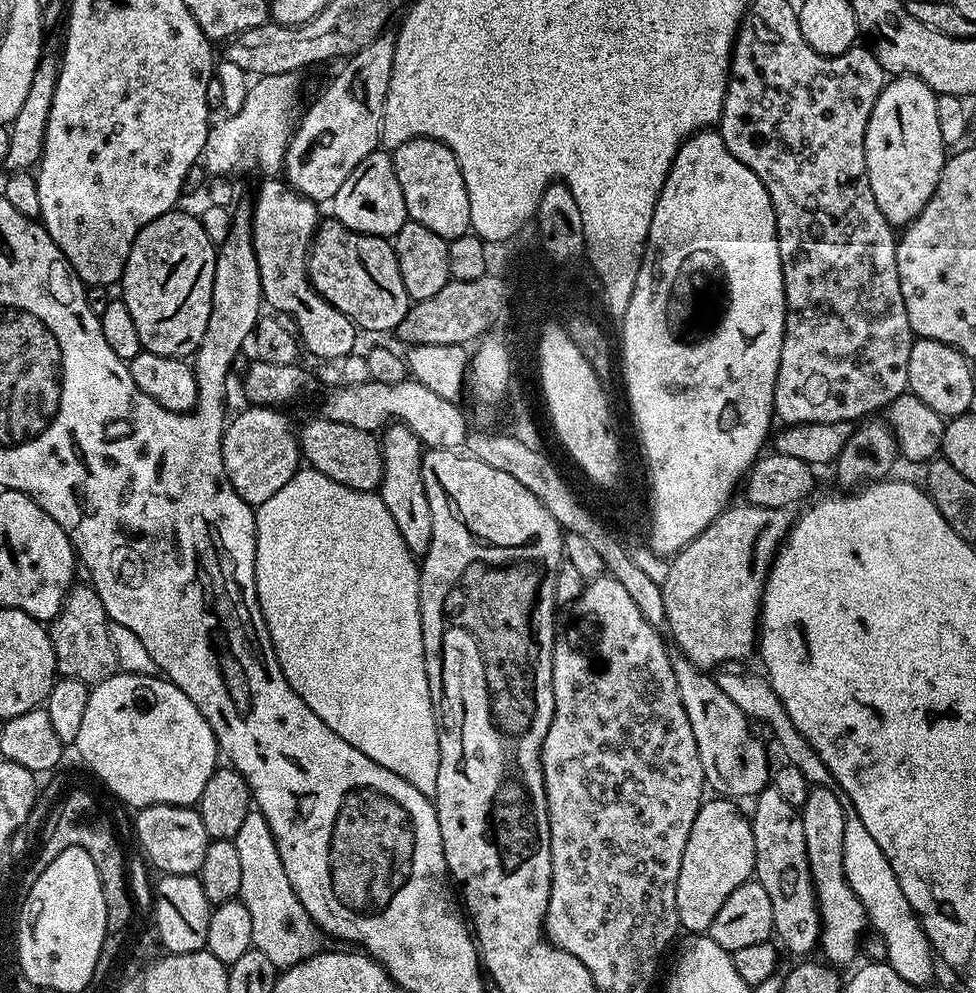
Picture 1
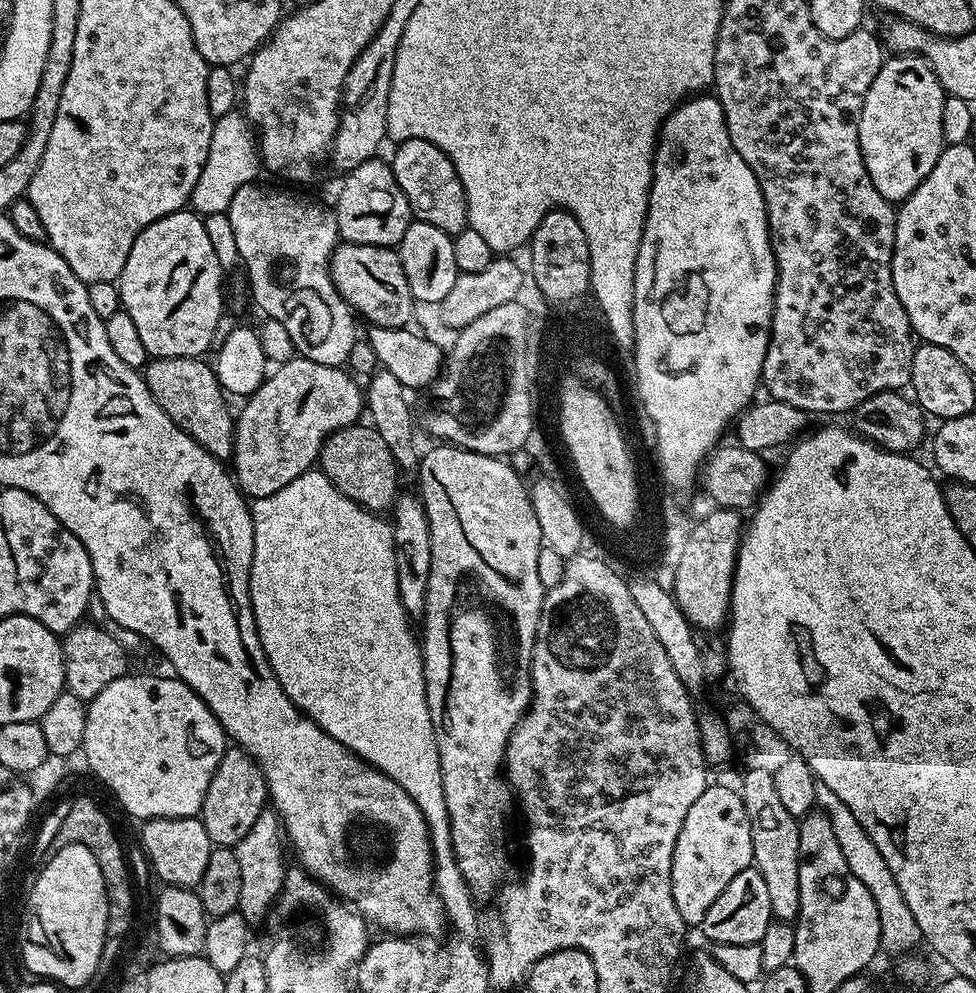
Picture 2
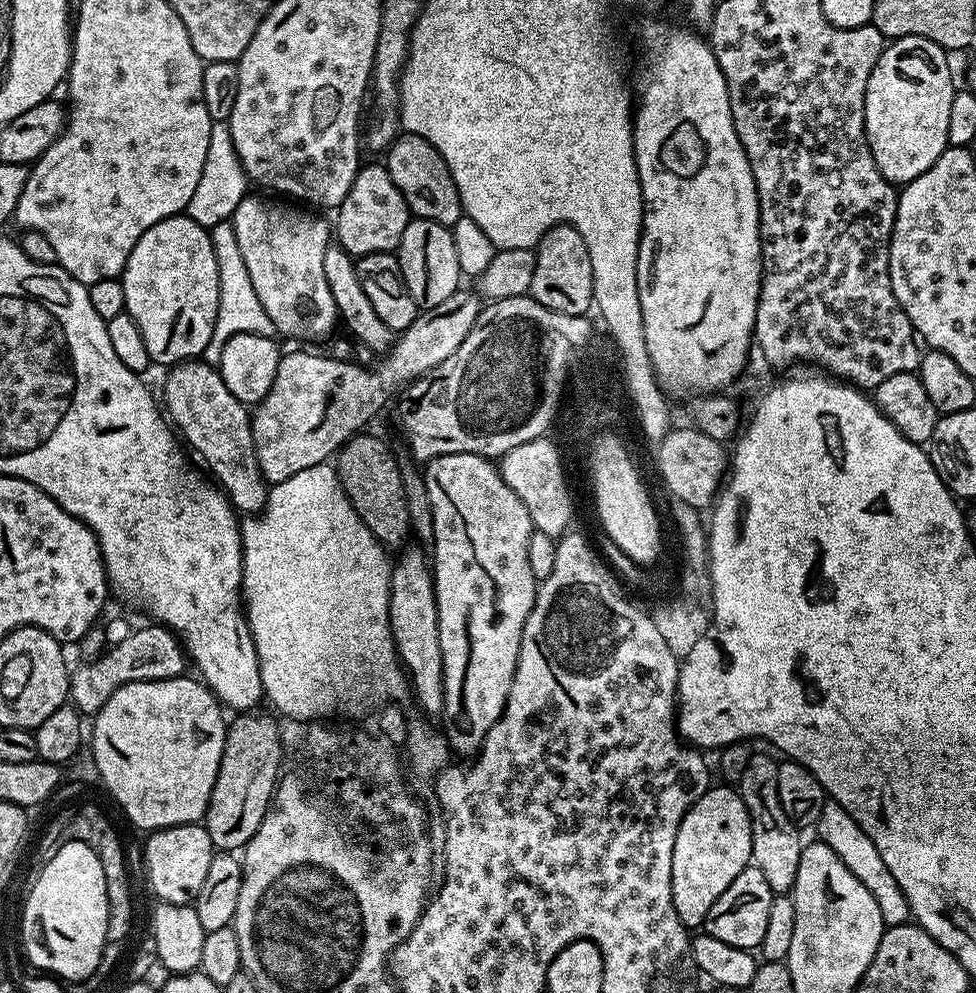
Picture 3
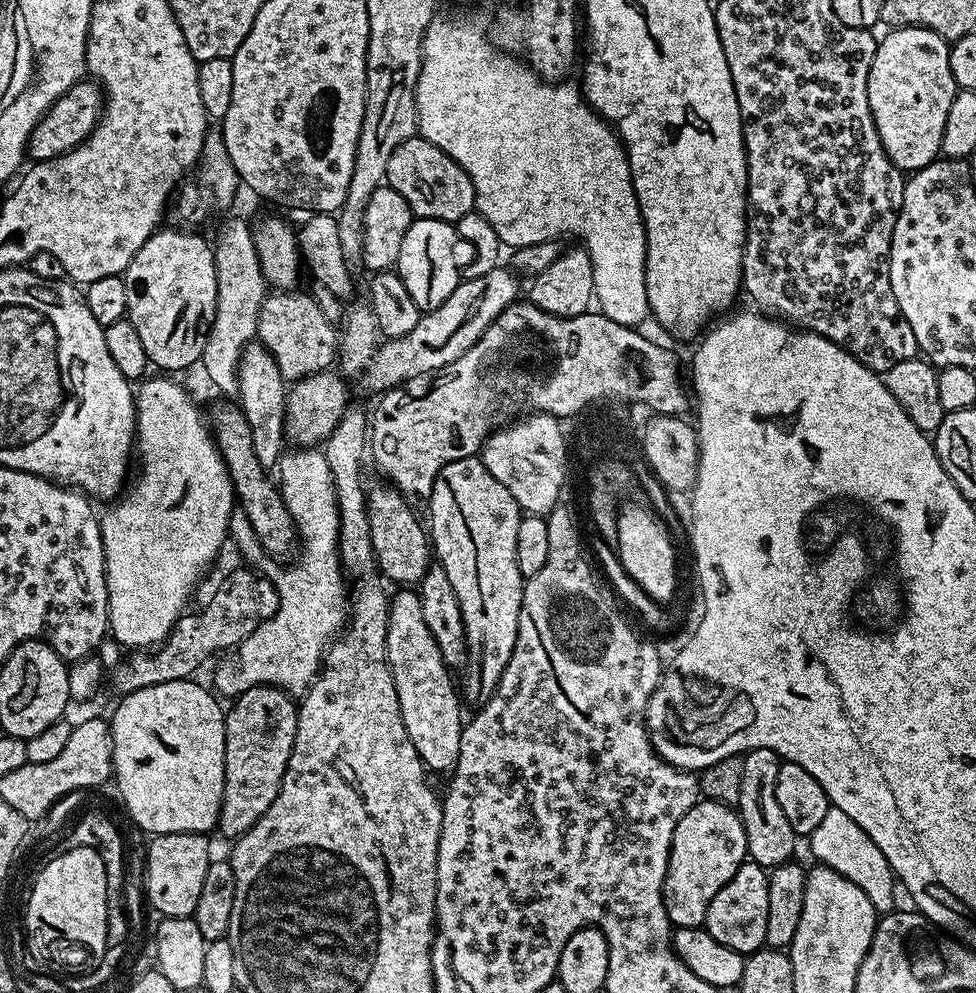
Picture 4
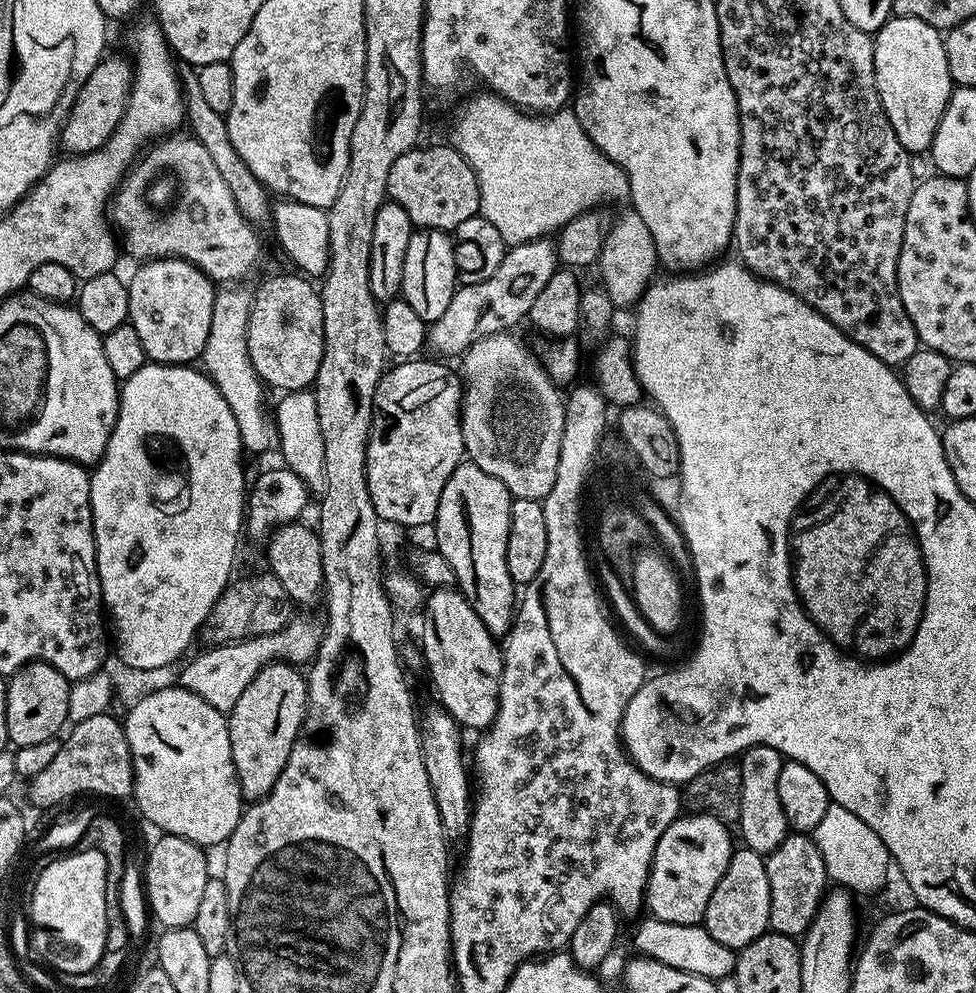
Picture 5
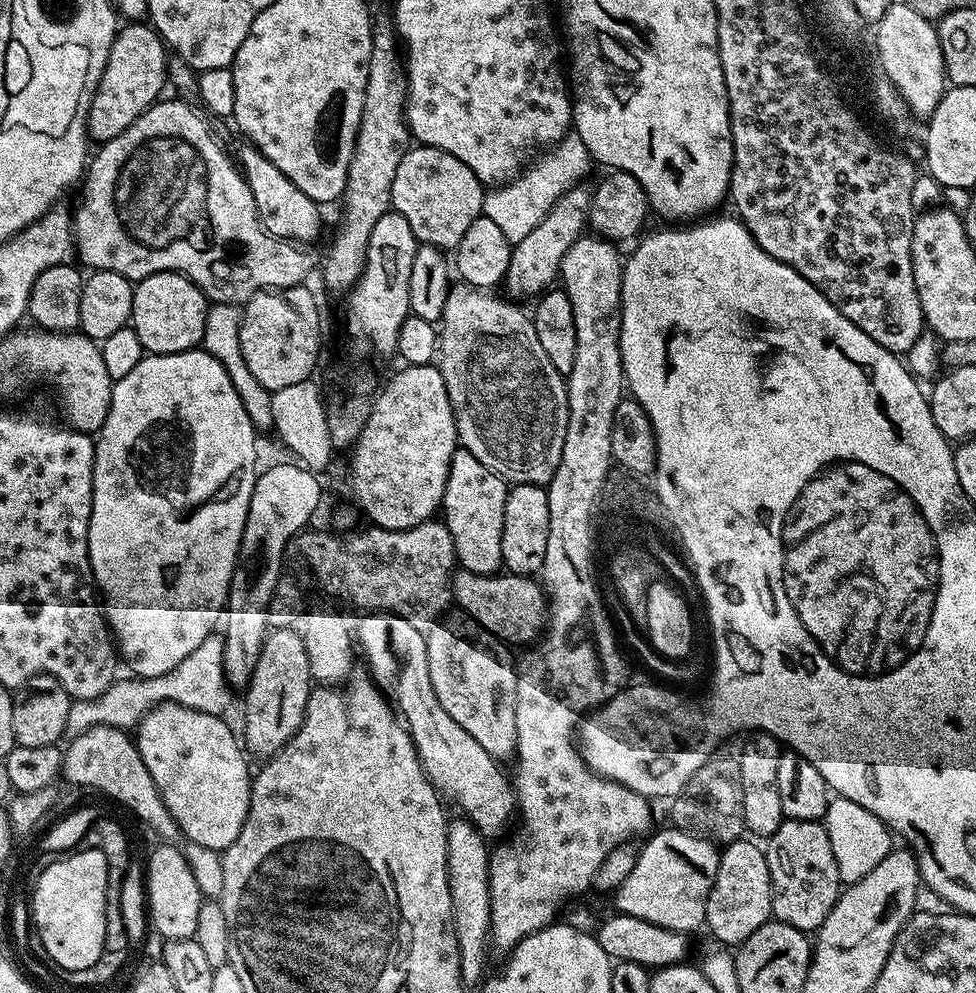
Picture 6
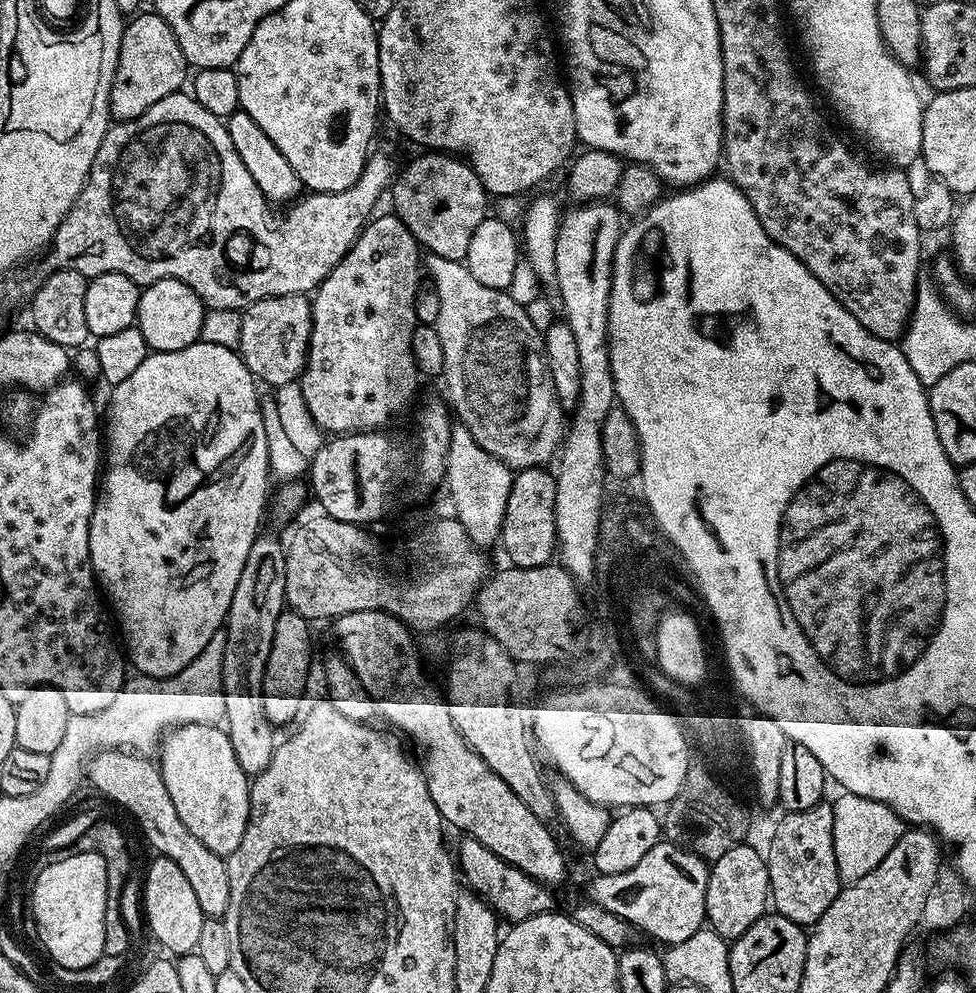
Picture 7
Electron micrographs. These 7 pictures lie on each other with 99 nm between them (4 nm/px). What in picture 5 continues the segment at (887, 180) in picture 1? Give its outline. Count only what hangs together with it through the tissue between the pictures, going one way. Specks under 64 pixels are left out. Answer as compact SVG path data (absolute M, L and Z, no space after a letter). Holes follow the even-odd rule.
M893 15L874 34L872 49L878 94L898 142L909 154L927 153L954 91L941 29L918 18Z

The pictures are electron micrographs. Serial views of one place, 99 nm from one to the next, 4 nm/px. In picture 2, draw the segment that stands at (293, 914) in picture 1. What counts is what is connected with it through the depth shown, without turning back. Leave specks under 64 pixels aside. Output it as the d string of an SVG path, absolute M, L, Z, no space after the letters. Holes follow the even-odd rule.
M262 809L252 828L234 847L238 866L241 867L241 897L237 911L243 914L250 924L263 921L268 909L275 903L284 886L286 863L282 854L282 826L275 811Z

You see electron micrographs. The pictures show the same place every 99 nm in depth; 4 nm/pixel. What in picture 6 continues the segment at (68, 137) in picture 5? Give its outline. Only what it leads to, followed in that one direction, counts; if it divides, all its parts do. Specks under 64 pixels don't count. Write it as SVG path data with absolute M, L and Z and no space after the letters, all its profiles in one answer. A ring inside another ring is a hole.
M128 22L117 31L100 84L91 93L92 105L89 108L87 105L86 108L86 132L93 141L118 138L118 134L122 134L126 126L134 123L151 104L161 99L160 91L168 80L168 56L170 57L169 49L151 23Z

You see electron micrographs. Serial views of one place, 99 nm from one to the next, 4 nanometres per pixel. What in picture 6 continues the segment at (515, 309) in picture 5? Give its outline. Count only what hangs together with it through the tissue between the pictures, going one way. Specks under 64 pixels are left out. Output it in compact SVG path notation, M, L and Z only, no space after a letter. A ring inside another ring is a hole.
M574 184L550 207L548 213L519 243L513 245L511 262L508 267L506 285L516 296L539 297L545 290L557 283L562 258L574 242L583 235L591 209L591 189Z

